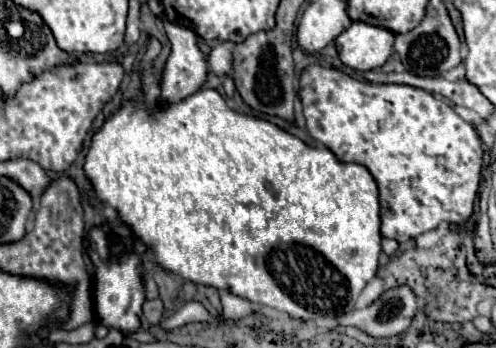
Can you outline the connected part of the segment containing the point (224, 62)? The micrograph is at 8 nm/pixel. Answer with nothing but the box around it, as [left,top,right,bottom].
[207,43,233,75]

